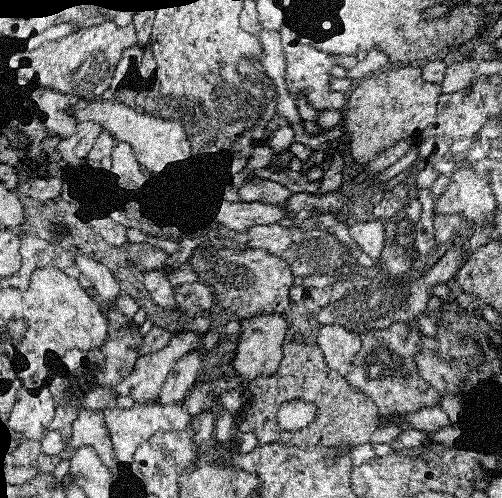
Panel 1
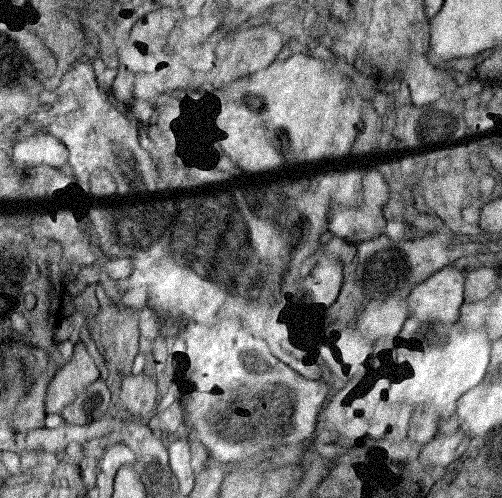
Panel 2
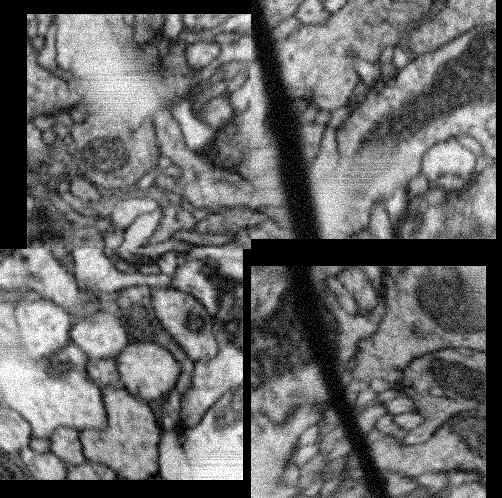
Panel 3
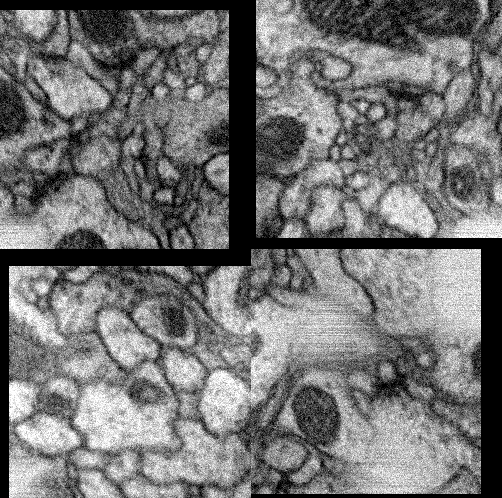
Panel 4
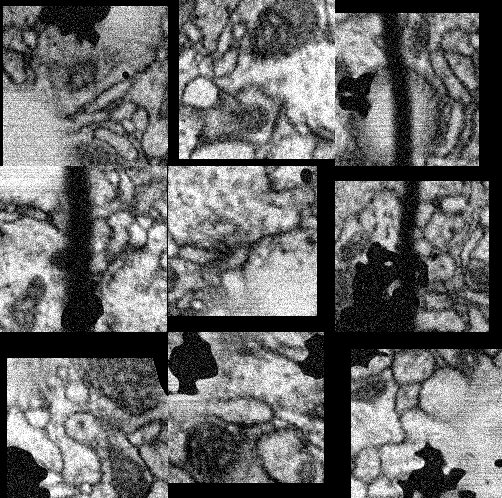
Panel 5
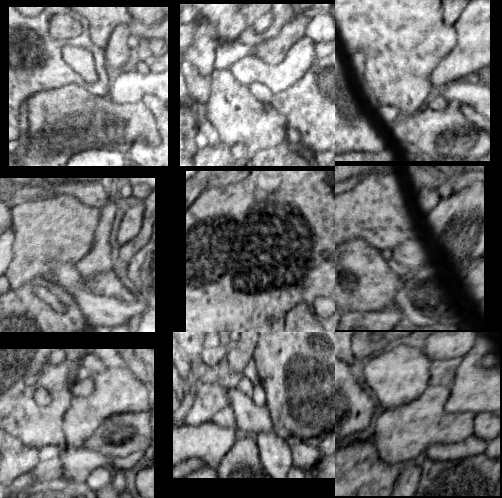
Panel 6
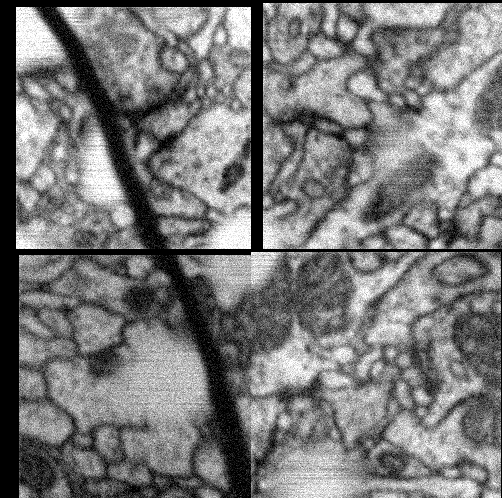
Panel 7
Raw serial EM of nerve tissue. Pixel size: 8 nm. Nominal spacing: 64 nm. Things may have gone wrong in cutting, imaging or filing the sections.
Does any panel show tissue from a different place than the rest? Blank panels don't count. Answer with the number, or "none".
1

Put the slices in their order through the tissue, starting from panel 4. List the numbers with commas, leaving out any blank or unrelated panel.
4, 6, 5, 2, 7, 3

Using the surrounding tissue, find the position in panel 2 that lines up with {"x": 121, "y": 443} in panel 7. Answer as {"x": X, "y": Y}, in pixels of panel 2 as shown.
{"x": 412, "y": 417}

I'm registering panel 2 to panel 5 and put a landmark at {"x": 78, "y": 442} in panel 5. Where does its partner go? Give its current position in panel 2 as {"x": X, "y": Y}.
{"x": 26, "y": 381}

